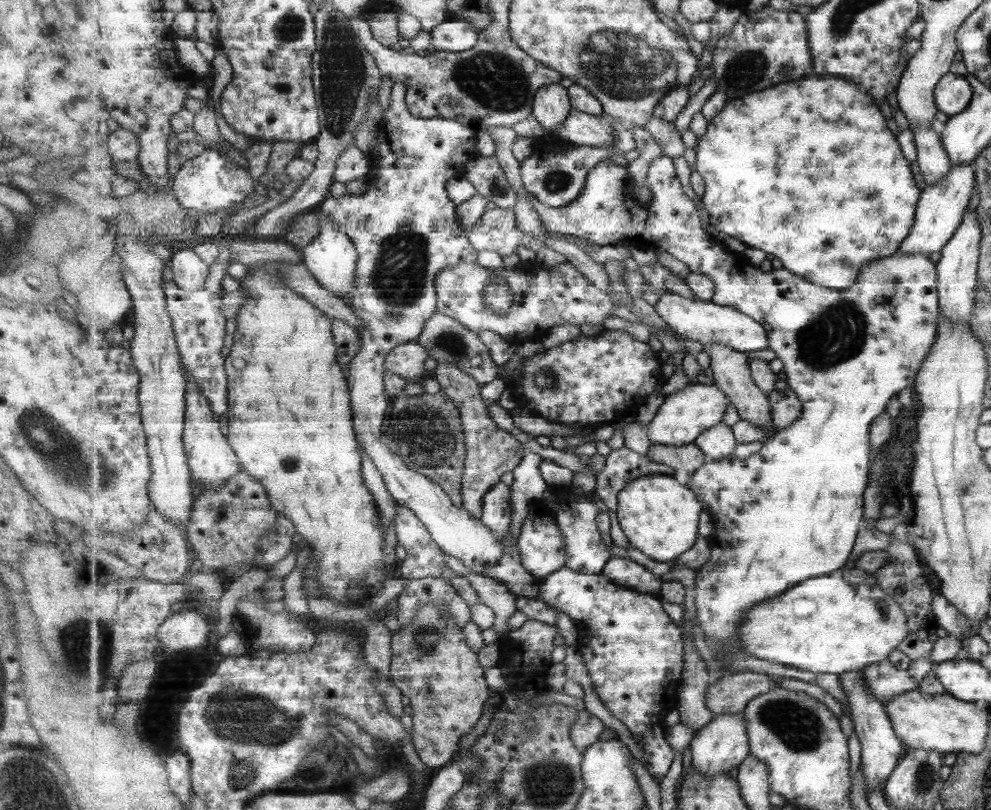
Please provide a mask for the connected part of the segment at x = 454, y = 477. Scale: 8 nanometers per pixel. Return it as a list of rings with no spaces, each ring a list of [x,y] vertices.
[[[439,390],[438,393],[434,394],[424,392],[420,395],[402,394],[397,396],[393,401],[393,409],[387,414],[382,428],[384,429],[384,435],[387,437],[388,445],[394,453],[401,456],[409,468],[420,472],[420,474],[439,484],[452,497],[452,501],[458,507],[464,506],[462,489],[467,458],[466,436],[460,410],[451,401],[449,395],[445,394],[443,390]]]

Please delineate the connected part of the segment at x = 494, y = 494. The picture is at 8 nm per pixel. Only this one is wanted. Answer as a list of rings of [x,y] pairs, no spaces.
[[[499,482],[483,497],[483,512],[480,518],[502,539],[509,536],[513,522],[512,488]]]

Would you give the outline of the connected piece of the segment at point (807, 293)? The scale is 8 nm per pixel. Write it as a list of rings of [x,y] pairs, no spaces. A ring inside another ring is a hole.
[[[665,155],[654,160],[648,172],[648,181],[650,182],[652,190],[650,206],[646,207],[633,202],[628,208],[629,215],[633,216],[635,226],[637,226],[637,242],[635,242],[635,244],[639,244],[639,246],[627,244],[625,238],[621,240],[620,244],[628,248],[633,247],[636,252],[668,252],[671,256],[677,258],[677,260],[685,262],[692,273],[701,273],[712,278],[716,286],[716,293],[712,298],[715,304],[740,309],[741,312],[753,317],[753,320],[756,320],[759,324],[763,324],[767,329],[769,334],[769,349],[785,364],[784,373],[787,379],[786,382],[790,389],[800,396],[800,400],[803,404],[803,415],[801,415],[801,419],[793,423],[789,428],[779,430],[774,438],[763,444],[759,452],[751,455],[746,460],[740,460],[735,456],[723,460],[709,460],[701,466],[701,468],[697,469],[697,472],[694,473],[689,484],[689,488],[691,488],[693,493],[705,504],[706,510],[713,514],[713,519],[716,524],[716,533],[710,537],[714,547],[712,558],[707,560],[701,568],[694,570],[696,620],[704,632],[708,648],[713,652],[714,661],[720,668],[727,669],[728,663],[727,660],[723,659],[724,656],[714,652],[716,652],[716,648],[719,644],[730,644],[730,646],[735,646],[735,648],[744,648],[740,641],[739,625],[741,625],[743,616],[745,616],[751,608],[755,608],[757,604],[765,602],[767,596],[769,596],[769,598],[775,598],[775,596],[783,594],[785,590],[789,590],[789,588],[801,584],[804,580],[839,571],[840,568],[843,568],[850,562],[857,540],[857,533],[860,531],[864,521],[864,508],[866,505],[864,494],[870,484],[870,470],[876,455],[872,450],[871,443],[871,428],[873,422],[886,412],[887,404],[893,400],[893,396],[895,396],[901,388],[905,388],[907,384],[913,382],[913,376],[916,376],[917,371],[920,370],[921,363],[924,362],[929,351],[932,350],[933,344],[936,343],[939,307],[939,293],[935,292],[936,266],[933,266],[933,264],[927,260],[927,254],[905,254],[904,252],[897,251],[893,256],[865,264],[858,281],[853,284],[851,288],[845,290],[835,290],[834,288],[813,284],[812,281],[807,280],[804,276],[797,276],[797,273],[791,272],[784,266],[782,269],[772,269],[769,272],[764,272],[760,270],[758,266],[749,263],[742,253],[729,251],[723,247],[709,231],[703,230],[699,212],[696,210],[696,201],[689,195],[686,195],[672,157]]]

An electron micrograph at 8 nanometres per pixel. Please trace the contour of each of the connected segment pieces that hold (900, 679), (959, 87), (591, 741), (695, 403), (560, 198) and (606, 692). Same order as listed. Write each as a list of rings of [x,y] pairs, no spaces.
[[[888,659],[871,664],[862,669],[862,672],[864,672],[862,676],[864,676],[864,683],[868,684],[868,689],[885,706],[893,700],[894,696],[915,689],[917,686],[906,670],[893,667]]]
[[[947,71],[940,76],[934,96],[937,110],[950,117],[966,110],[971,86],[963,76]]]
[[[584,708],[579,711],[576,721],[570,728],[571,740],[577,750],[588,753],[601,738],[603,730],[605,730],[605,724],[601,719]]]
[[[690,383],[681,391],[675,391],[666,397],[666,402],[653,416],[652,422],[647,426],[650,439],[657,444],[669,446],[683,446],[693,444],[706,430],[723,423],[725,413],[733,406],[727,394],[716,385]]]
[[[622,122],[617,123],[617,143],[612,148],[578,147],[572,146],[561,148],[561,151],[553,151],[549,144],[541,144],[541,148],[535,148],[536,153],[522,163],[522,177],[525,188],[539,202],[559,208],[572,203],[585,188],[588,174],[599,164],[605,161],[611,154],[625,154],[629,150],[634,153],[637,147],[637,140],[633,133]]]
[[[567,566],[546,576],[542,585],[541,596],[544,604],[563,611],[579,623],[579,650],[589,667],[597,694],[631,734],[642,739],[639,745],[646,755],[649,772],[660,783],[675,760],[675,751],[669,746],[669,742],[665,741],[668,727],[663,724],[663,718],[665,713],[676,706],[676,694],[685,666],[684,636],[675,620],[671,620],[669,614],[663,610],[662,596],[657,590],[637,592],[623,584],[617,584],[609,576],[583,574]]]

